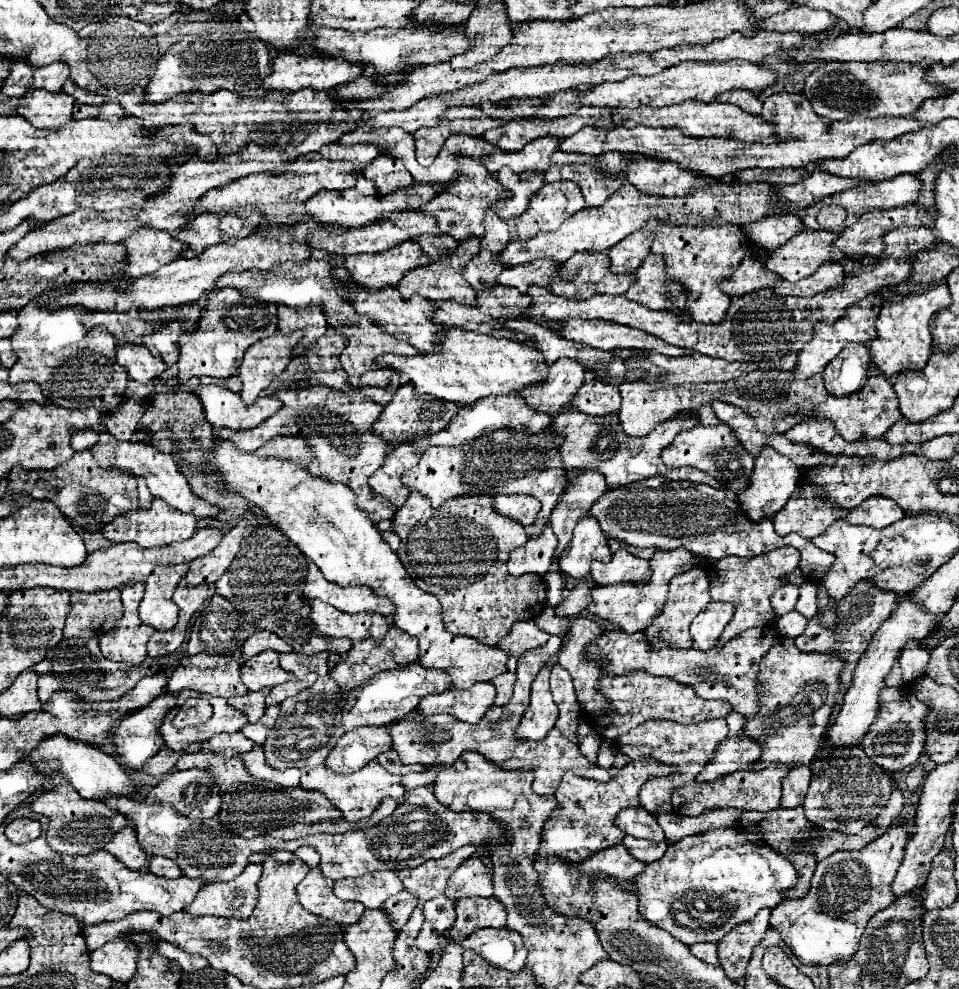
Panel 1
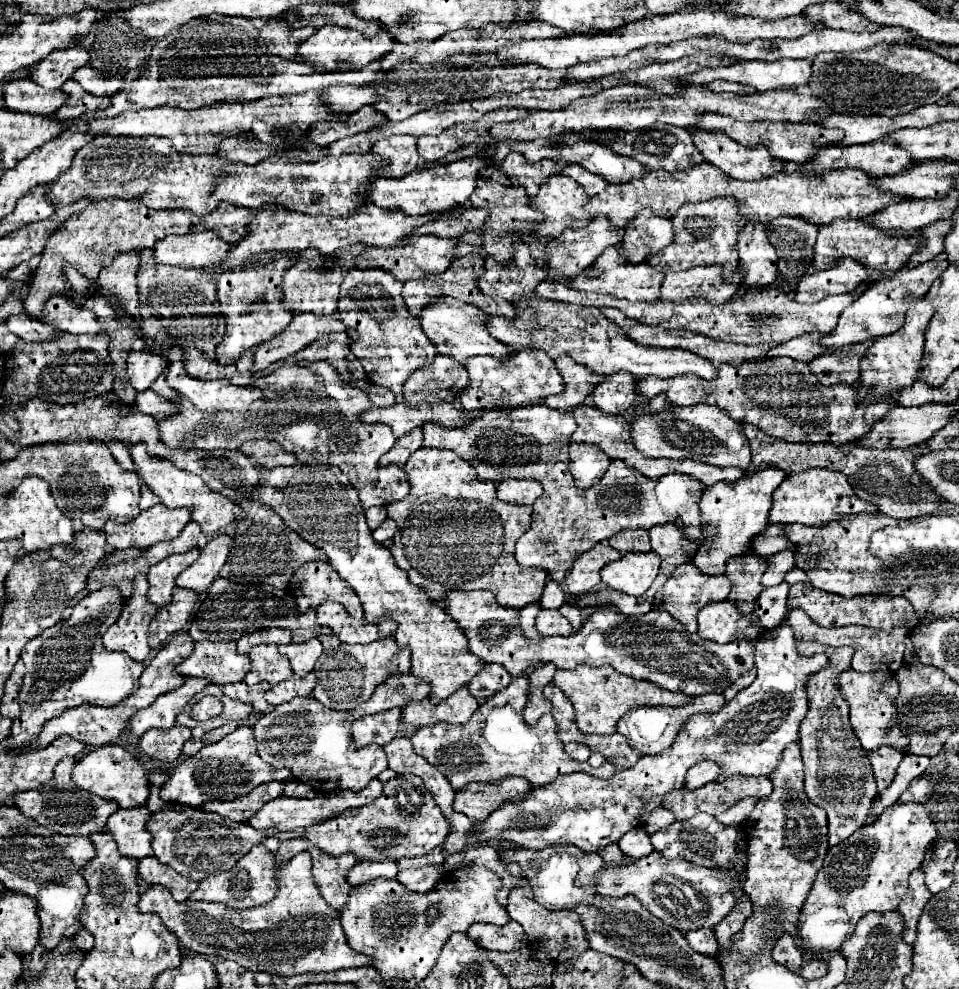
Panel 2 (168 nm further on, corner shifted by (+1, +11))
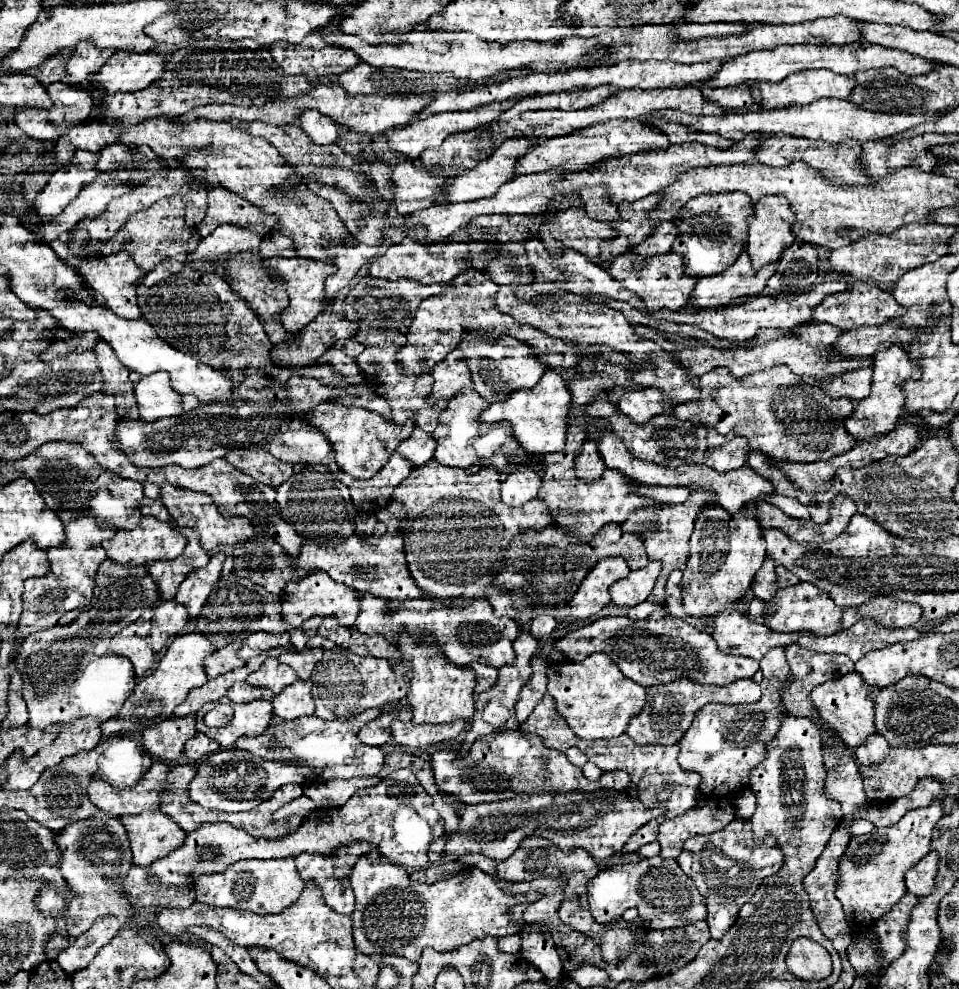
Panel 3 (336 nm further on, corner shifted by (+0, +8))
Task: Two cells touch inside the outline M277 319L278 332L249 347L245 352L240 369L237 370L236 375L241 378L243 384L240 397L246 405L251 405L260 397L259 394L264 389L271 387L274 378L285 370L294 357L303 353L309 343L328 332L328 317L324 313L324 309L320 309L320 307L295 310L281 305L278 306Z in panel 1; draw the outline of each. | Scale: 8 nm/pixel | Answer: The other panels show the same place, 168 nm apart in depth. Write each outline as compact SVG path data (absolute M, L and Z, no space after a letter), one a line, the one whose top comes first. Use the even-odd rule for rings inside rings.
M281 305L278 306L277 319L278 332L284 334L304 333L301 343L294 350L296 356L303 353L309 343L328 332L328 317L324 313L324 309L320 309L320 307L295 310Z
M275 332L247 349L236 373L243 384L240 397L246 405L251 405L264 389L271 387L274 378L296 357L294 350L303 337L303 332Z

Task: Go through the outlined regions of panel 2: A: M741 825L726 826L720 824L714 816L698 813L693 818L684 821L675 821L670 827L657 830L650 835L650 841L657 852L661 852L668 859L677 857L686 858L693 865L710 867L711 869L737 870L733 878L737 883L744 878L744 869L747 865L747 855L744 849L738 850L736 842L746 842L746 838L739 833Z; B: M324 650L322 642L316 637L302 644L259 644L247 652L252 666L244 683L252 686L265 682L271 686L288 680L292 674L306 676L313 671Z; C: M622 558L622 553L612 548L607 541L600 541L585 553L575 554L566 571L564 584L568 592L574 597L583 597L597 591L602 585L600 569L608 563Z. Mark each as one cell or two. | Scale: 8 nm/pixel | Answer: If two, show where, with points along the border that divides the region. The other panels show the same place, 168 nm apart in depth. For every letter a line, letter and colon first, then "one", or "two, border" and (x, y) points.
A: one
B: two, border (279, 645), (277, 649), (287, 659), (294, 673)
C: one

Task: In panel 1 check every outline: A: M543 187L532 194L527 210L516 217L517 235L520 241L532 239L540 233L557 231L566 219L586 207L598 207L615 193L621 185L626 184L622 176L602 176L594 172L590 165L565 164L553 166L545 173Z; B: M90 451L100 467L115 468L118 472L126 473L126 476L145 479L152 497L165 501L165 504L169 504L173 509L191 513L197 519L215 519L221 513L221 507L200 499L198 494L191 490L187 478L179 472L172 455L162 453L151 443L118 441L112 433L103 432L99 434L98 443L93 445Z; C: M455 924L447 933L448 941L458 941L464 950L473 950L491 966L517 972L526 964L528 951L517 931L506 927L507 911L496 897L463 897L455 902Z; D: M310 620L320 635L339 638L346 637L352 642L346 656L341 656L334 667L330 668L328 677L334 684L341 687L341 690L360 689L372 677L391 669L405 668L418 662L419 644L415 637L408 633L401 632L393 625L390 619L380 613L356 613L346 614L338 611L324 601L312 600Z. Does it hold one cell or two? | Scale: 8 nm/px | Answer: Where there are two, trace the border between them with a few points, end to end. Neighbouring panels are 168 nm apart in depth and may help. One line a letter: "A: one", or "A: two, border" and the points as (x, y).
A: two, border (544, 183), (564, 180), (572, 181), (580, 190), (586, 206)
B: one
C: two, border (505, 926), (479, 928), (458, 941)
D: two, border (391, 623), (384, 635), (375, 643), (371, 639), (361, 639), (352, 642)

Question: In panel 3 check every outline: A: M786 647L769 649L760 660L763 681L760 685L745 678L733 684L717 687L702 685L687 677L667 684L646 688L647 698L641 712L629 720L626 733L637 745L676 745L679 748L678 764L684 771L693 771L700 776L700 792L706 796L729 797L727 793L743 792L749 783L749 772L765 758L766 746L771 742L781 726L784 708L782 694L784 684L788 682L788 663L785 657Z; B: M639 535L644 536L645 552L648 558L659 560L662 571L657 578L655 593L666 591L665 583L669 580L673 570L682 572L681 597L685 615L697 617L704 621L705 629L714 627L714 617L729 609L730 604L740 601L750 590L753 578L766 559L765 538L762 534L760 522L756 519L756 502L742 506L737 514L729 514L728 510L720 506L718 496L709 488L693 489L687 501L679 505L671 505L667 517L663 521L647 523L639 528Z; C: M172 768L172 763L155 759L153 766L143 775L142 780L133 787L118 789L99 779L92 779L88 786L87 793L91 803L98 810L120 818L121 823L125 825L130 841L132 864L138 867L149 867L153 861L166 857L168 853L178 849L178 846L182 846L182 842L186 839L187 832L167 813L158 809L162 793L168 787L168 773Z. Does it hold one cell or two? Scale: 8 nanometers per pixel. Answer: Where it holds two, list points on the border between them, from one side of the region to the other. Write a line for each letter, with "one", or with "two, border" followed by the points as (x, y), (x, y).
A: two, border (760, 685), (761, 695), (751, 703), (708, 703), (695, 714), (678, 743)
B: two, border (719, 506), (707, 505), (696, 516), (689, 538), (689, 553), (682, 572)
C: two, border (157, 809), (145, 809), (137, 814), (123, 815), (120, 818)

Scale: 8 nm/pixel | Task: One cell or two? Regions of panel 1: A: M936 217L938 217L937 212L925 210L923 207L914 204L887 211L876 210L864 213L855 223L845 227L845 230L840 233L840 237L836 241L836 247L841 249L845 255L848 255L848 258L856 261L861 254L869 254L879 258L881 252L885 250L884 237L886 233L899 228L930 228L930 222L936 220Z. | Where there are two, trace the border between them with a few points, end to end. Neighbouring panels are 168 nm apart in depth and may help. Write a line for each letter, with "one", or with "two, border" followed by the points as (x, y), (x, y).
A: one

